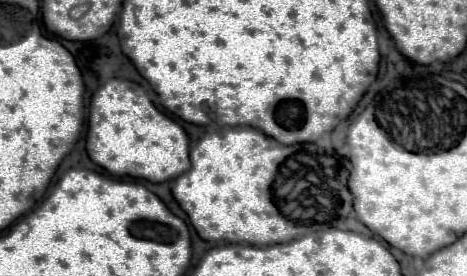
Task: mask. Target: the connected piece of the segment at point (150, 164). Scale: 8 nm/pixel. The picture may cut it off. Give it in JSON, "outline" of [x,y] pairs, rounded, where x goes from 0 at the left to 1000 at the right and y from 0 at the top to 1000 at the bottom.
{"outline":[[[236,286],[201,337],[188,424],[184,547],[193,576],[231,627],[351,663],[407,612],[403,533],[407,496],[394,460],[334,395],[304,308],[270,286]]]}

